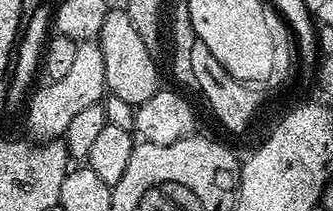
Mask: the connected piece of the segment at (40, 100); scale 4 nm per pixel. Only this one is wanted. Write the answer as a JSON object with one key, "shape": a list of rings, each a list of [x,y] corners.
{"shape":[[[82,39],[78,42],[75,62],[71,70],[58,79],[46,82],[46,87],[41,87],[32,92],[27,103],[29,113],[29,131],[37,141],[53,141],[64,136],[67,125],[71,120],[90,105],[101,103],[107,94],[105,74],[103,73],[103,49],[97,39]]]}

